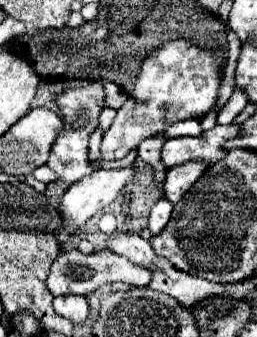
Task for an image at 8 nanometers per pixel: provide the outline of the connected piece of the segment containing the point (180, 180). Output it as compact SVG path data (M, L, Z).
M187 161L183 165L171 167L165 179L165 197L171 203L177 203L209 167L211 165L205 161Z

